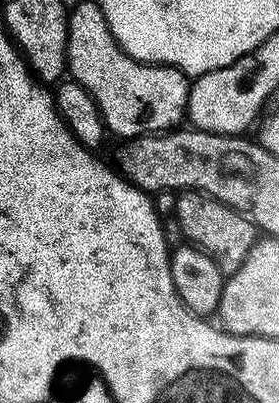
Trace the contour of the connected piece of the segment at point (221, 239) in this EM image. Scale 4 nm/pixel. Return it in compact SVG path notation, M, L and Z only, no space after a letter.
M183 191L178 194L175 201L175 217L179 220L179 229L184 233L186 240L195 248L207 253L217 263L217 267L225 275L238 271L241 263L255 246L257 230L248 217L230 209L208 193L198 191Z

